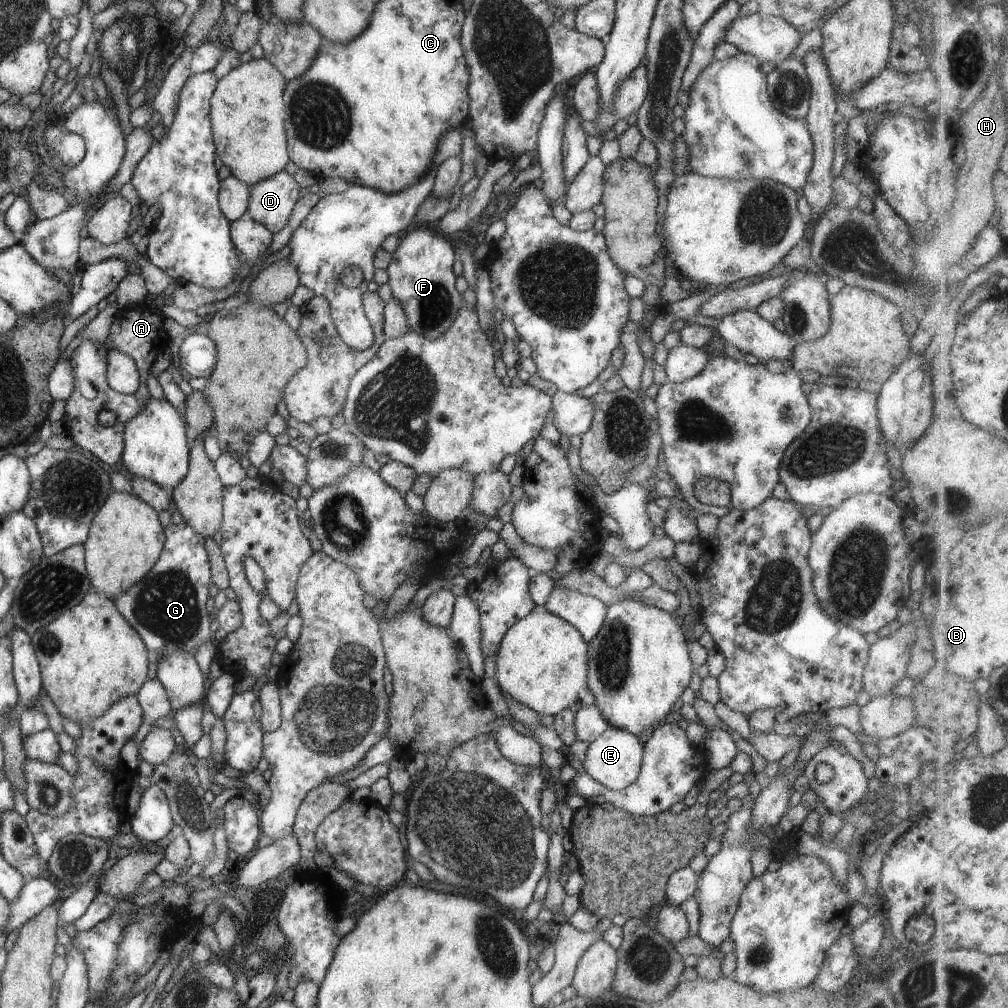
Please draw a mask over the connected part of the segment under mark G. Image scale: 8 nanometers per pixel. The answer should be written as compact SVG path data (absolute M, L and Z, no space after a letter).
M184 522L177 526L169 523L164 535L163 548L155 564L139 582L132 584L111 601L146 646L149 659L147 679L156 678L158 660L166 654L180 648L193 655L199 645L213 636L209 630L212 616L205 608L211 583L211 568L204 546L205 537Z

